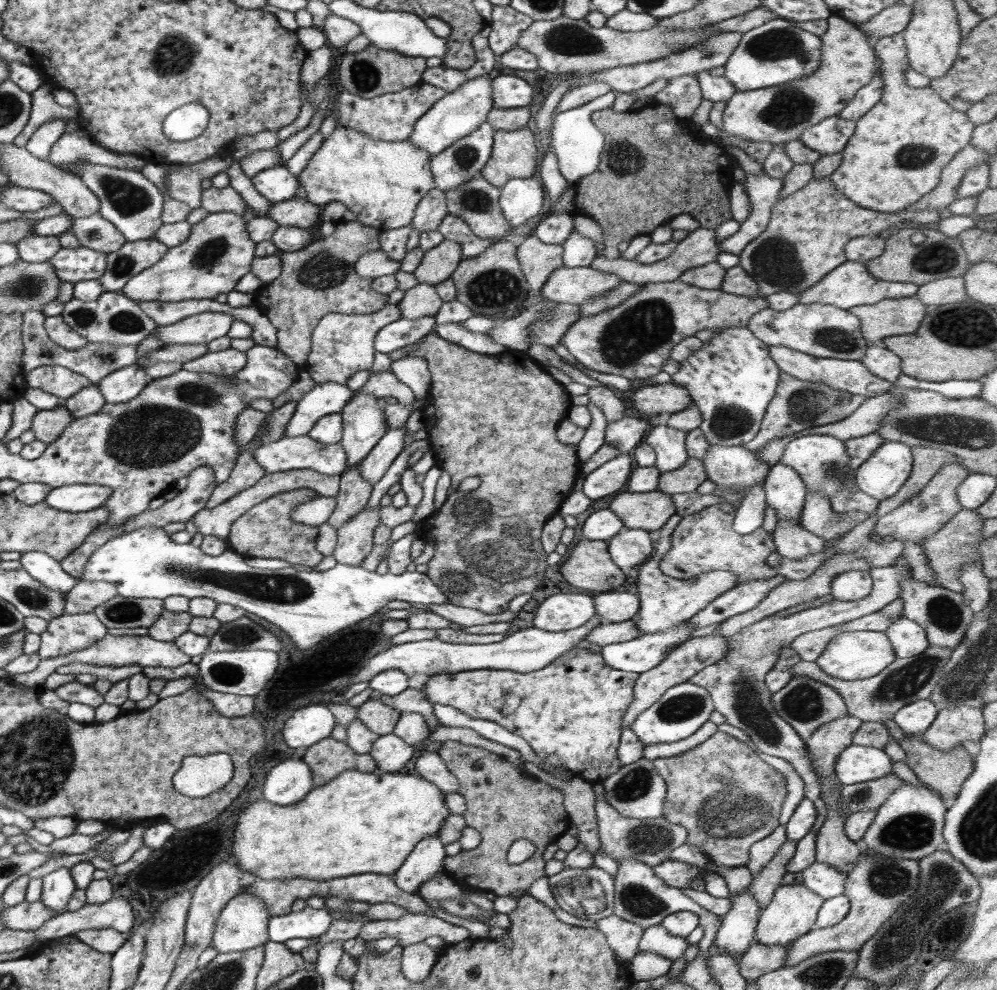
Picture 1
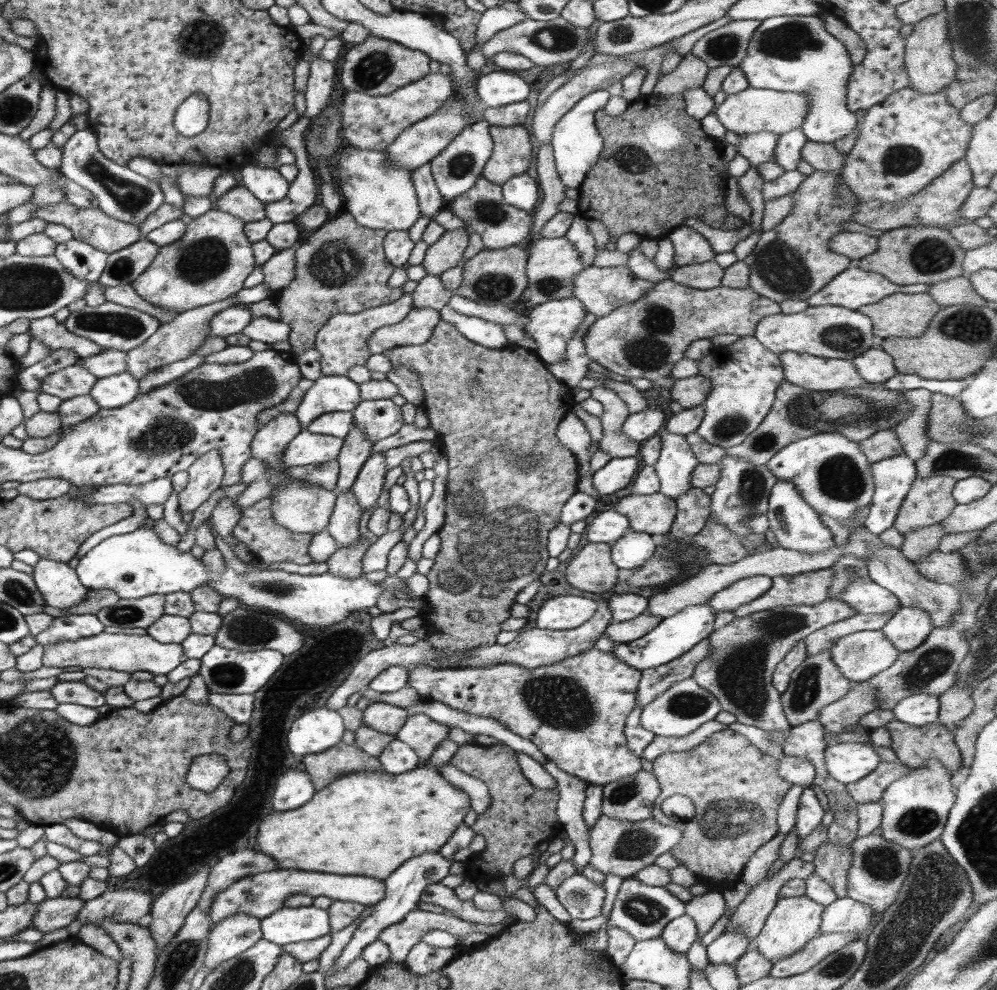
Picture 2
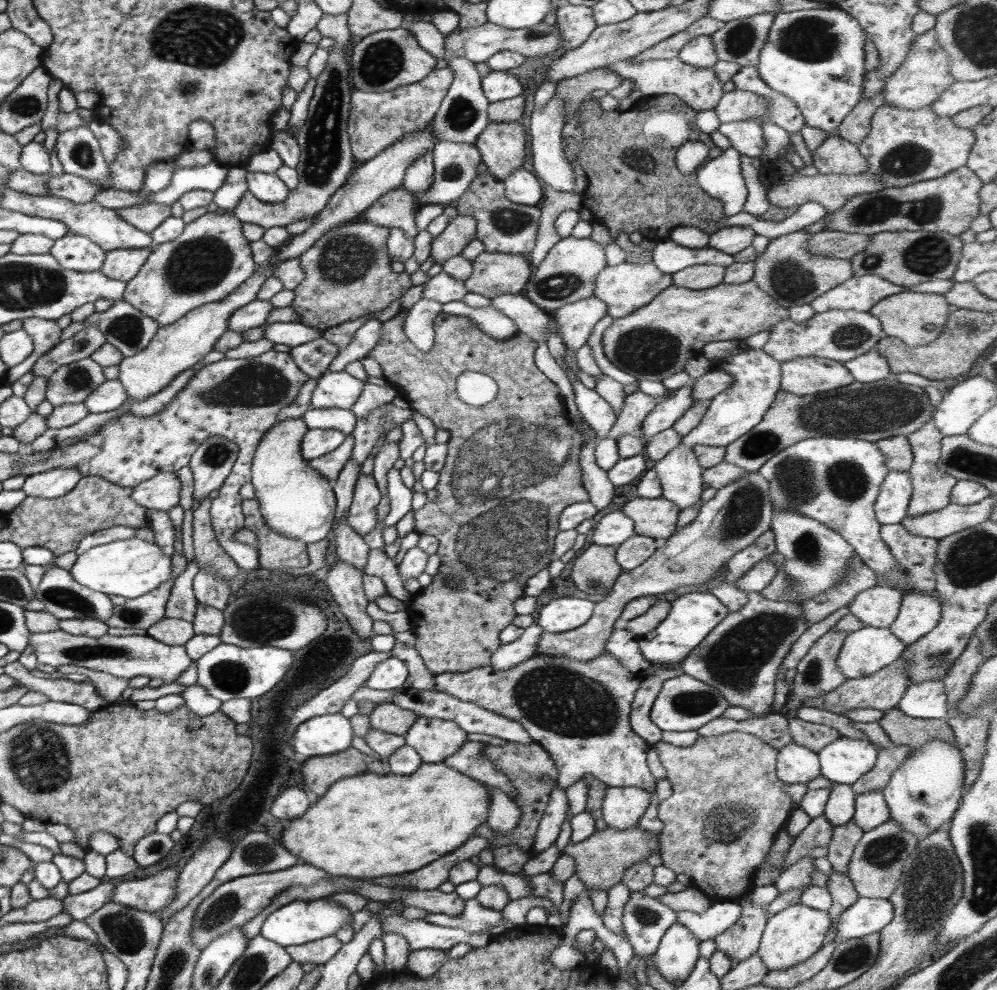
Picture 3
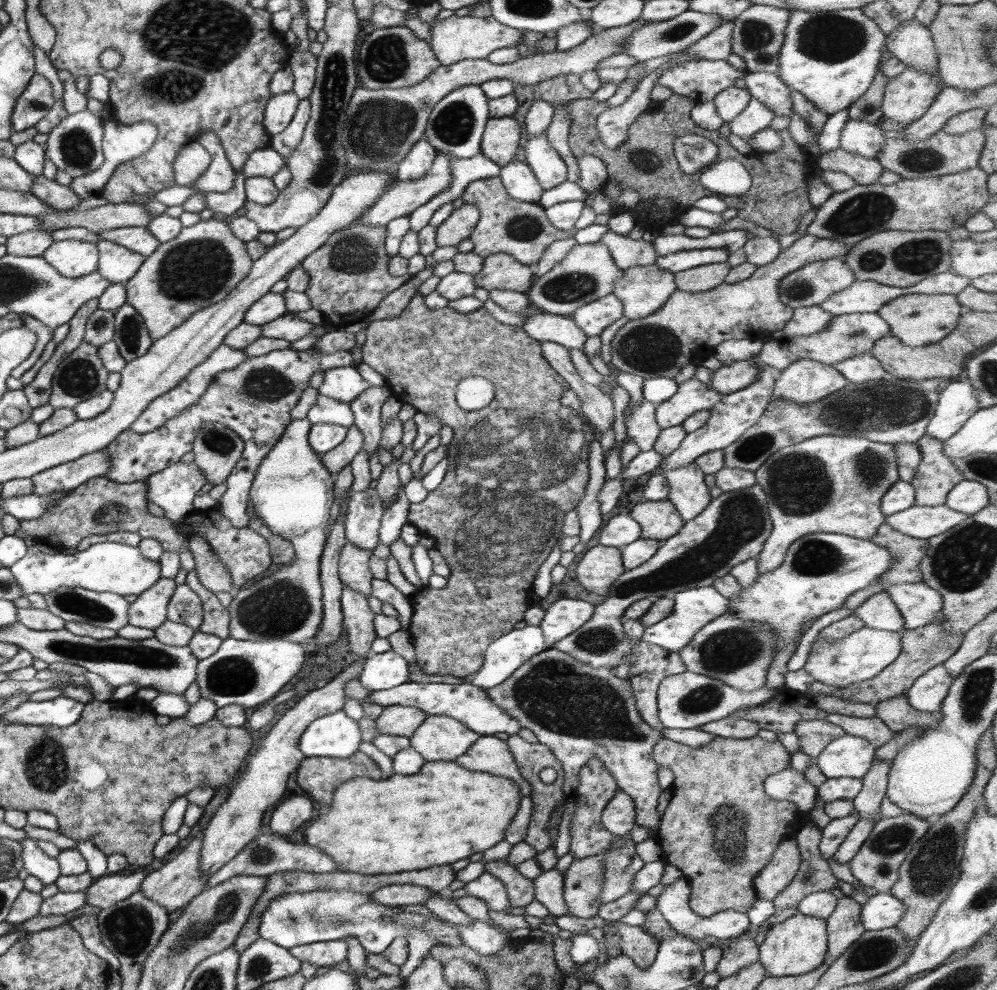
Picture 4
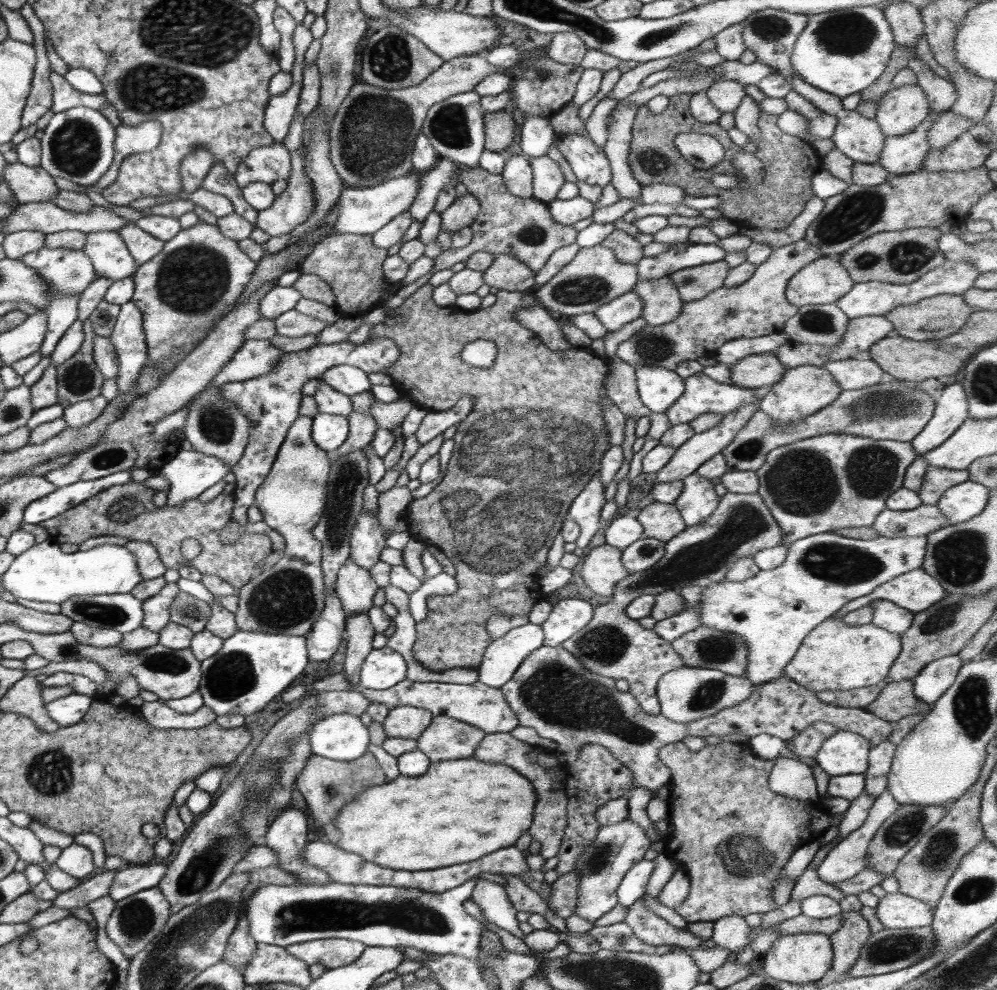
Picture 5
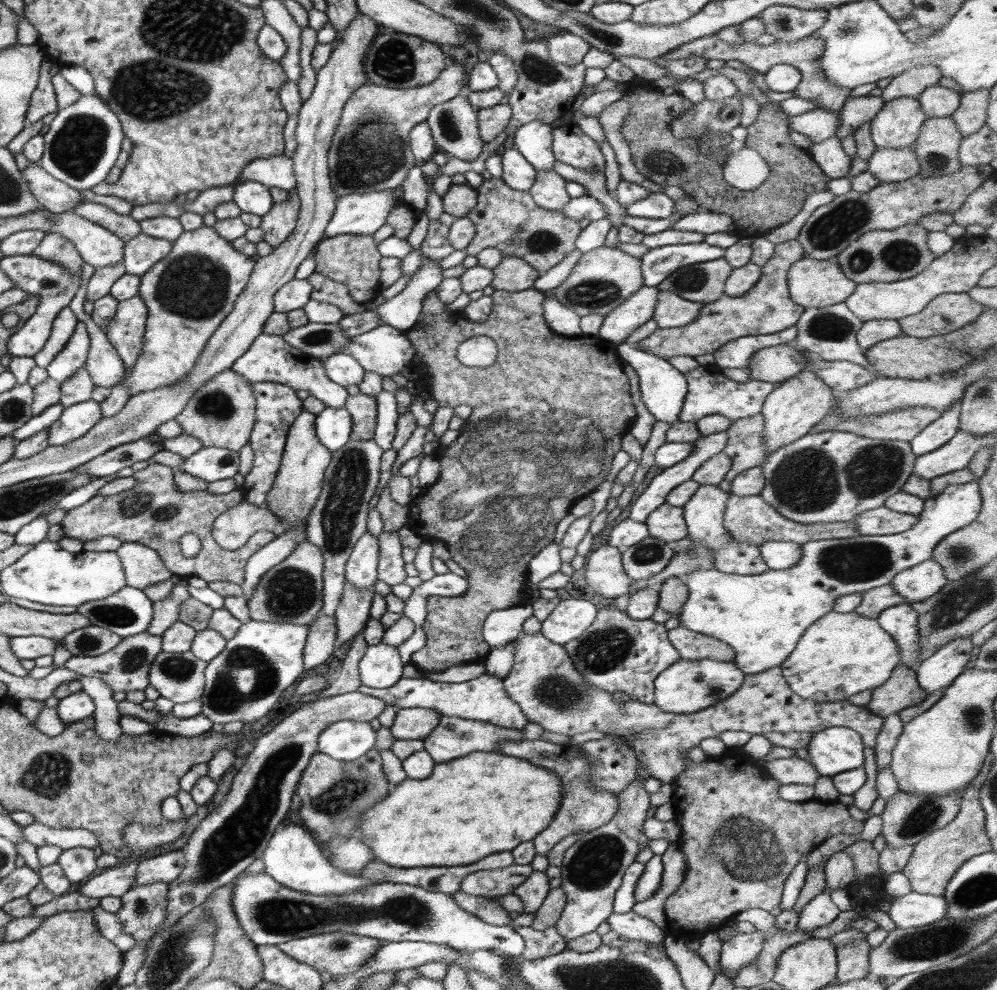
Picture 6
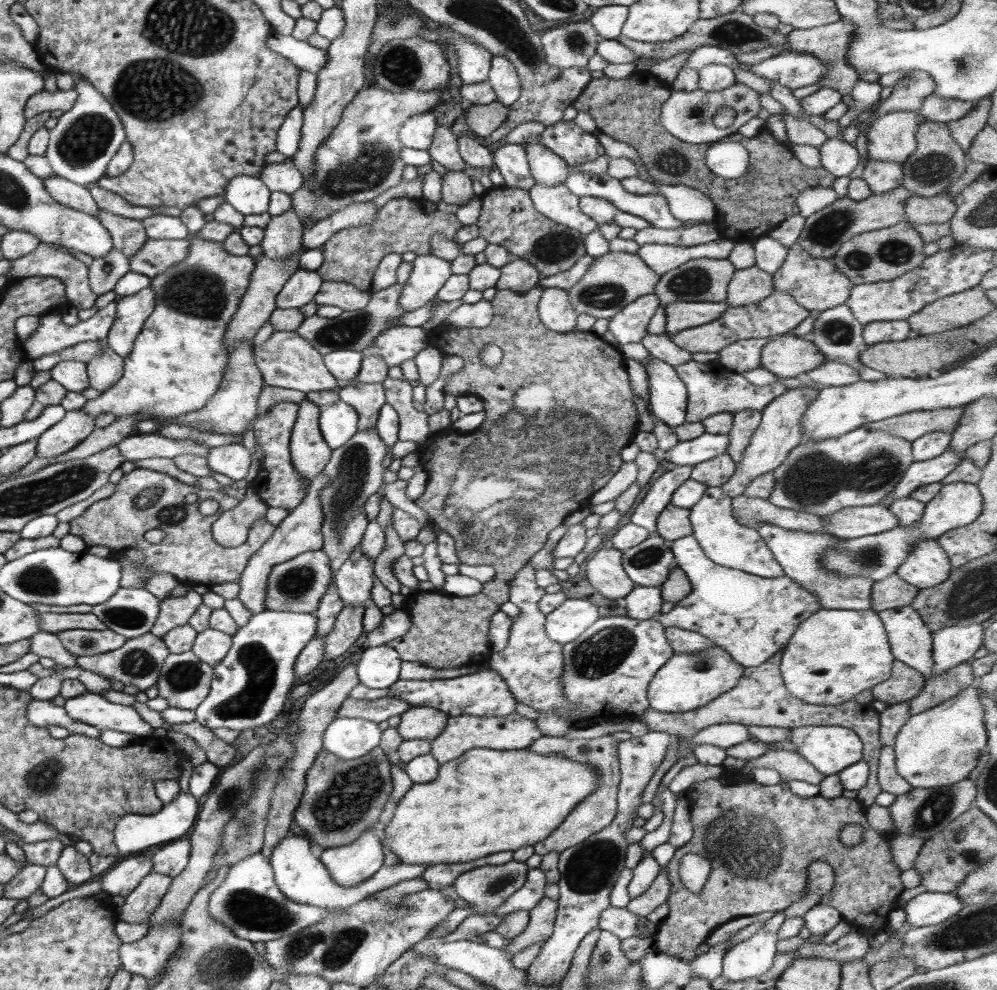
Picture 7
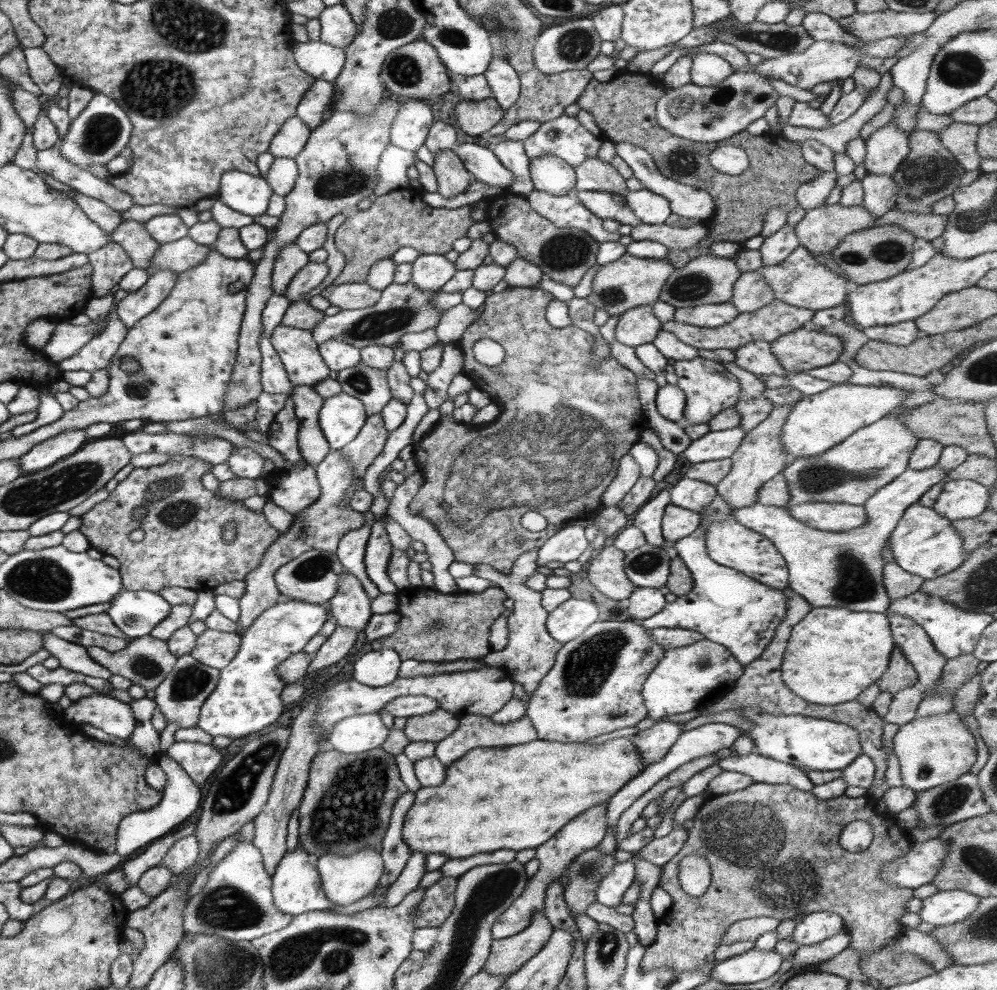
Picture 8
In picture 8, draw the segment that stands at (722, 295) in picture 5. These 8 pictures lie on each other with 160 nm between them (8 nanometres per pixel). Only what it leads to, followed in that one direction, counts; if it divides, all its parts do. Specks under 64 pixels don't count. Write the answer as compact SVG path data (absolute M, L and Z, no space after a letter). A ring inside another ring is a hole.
M774 299L766 306L758 310L738 313L736 318L728 324L717 326L716 328L706 328L702 326L694 326L692 324L684 324L671 320L662 324L665 331L671 332L678 337L678 340L693 346L694 348L704 348L706 350L719 350L720 348L735 349L743 344L748 344L753 340L763 340L766 342L774 342L779 336L791 333L796 329L803 328L814 314L814 310L808 308L800 308L789 305L787 302Z

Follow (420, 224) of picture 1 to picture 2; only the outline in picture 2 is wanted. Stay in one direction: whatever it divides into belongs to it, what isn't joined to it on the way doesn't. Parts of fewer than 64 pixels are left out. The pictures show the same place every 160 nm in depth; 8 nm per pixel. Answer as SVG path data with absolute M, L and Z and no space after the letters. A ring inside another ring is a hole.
M429 163L420 166L412 172L412 184L417 194L421 216L433 218L442 209L447 208L448 202L442 198L432 175Z

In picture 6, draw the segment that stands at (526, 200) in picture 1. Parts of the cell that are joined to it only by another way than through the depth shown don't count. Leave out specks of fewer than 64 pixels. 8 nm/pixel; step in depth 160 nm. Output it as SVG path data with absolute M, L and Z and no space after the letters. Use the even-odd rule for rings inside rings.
M513 147L500 154L500 160L503 166L501 180L513 190L529 192L537 175L534 166Z

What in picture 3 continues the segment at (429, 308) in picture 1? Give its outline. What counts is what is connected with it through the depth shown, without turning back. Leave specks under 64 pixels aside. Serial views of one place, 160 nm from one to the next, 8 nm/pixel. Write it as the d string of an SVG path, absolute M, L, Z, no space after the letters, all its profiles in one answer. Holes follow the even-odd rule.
M443 271L436 276L432 276L432 278L428 278L423 287L422 298L435 300L442 304L454 300L461 301L462 297L468 293L464 280L456 280Z

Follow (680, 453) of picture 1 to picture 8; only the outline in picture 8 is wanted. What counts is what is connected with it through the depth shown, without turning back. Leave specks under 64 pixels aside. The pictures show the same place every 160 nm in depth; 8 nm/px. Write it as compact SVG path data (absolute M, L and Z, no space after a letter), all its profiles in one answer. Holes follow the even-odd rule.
M720 496L701 510L701 524L705 526L705 545L710 558L722 566L739 570L750 578L766 586L783 590L789 586L789 572L785 558L763 534L741 525L736 519L734 509Z

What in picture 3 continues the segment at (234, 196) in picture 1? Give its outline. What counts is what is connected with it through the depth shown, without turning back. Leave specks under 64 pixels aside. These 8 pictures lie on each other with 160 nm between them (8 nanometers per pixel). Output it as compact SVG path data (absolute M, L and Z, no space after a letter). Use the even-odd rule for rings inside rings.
M323 13L315 29L323 34L324 38L333 38L336 44L329 50L326 68L316 78L314 94L309 102L304 127L296 136L300 148L300 159L295 169L299 176L298 187L289 190L284 203L277 204L258 201L250 192L246 192L244 197L240 198L238 206L230 212L241 222L256 223L267 229L273 226L285 227L295 220L314 218L326 207L332 194L348 181L348 177L357 165L352 156L347 132L353 90L351 64L348 61L351 32L348 28L347 13Z

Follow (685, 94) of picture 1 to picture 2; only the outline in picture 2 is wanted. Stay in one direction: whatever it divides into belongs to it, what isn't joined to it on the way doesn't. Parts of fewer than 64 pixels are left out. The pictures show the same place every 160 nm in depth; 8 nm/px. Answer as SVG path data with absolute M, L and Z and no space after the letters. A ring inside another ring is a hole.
M689 51L672 72L659 77L652 93L659 96L675 94L684 98L685 89L703 85L710 69L693 51Z

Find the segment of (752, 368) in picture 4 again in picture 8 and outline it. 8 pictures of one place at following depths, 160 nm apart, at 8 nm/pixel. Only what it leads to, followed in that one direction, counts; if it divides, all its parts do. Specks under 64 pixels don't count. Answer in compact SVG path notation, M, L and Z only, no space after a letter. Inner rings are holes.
M805 327L783 334L771 342L772 354L790 373L807 372L838 361L843 346L844 342L838 335Z

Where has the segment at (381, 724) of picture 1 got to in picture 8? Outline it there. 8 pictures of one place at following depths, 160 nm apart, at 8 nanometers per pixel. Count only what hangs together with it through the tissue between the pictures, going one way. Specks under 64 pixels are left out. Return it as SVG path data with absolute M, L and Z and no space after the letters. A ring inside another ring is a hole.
M438 707L428 714L409 716L404 734L411 742L438 743L452 734L459 725L459 717Z

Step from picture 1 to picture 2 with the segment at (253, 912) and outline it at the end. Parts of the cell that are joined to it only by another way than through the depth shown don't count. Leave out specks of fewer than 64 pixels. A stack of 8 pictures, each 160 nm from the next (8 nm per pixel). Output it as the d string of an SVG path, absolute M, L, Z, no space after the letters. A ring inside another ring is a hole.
M236 913L223 918L217 922L209 932L209 945L205 954L203 964L209 968L209 972L216 966L237 957L245 950L262 939L261 918L256 918L251 914Z

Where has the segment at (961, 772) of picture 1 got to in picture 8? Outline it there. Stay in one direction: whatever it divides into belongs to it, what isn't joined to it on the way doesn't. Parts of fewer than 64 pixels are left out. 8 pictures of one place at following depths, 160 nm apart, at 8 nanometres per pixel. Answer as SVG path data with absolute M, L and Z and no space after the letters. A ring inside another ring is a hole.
M898 647L891 653L888 669L875 684L880 687L881 692L893 695L903 688L918 686L917 673Z

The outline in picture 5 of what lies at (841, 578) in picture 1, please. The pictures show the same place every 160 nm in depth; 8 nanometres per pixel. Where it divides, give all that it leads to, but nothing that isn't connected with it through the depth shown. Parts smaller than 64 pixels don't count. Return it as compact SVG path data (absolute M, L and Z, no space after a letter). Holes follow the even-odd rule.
M876 600L871 604L872 609L874 609L871 624L874 624L874 626L900 636L911 626L914 619L912 612L884 600Z

